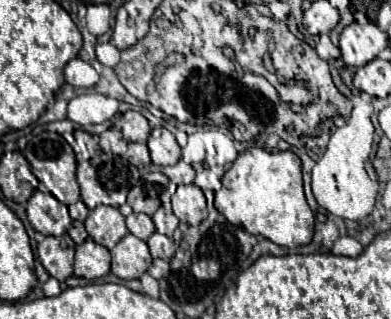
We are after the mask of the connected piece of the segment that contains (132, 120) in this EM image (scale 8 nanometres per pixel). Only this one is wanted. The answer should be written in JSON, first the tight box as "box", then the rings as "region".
{"box":[121,110,151,142],"region":[[[127,110],[121,115],[121,132],[127,142],[147,142],[151,128],[141,112]]]}

